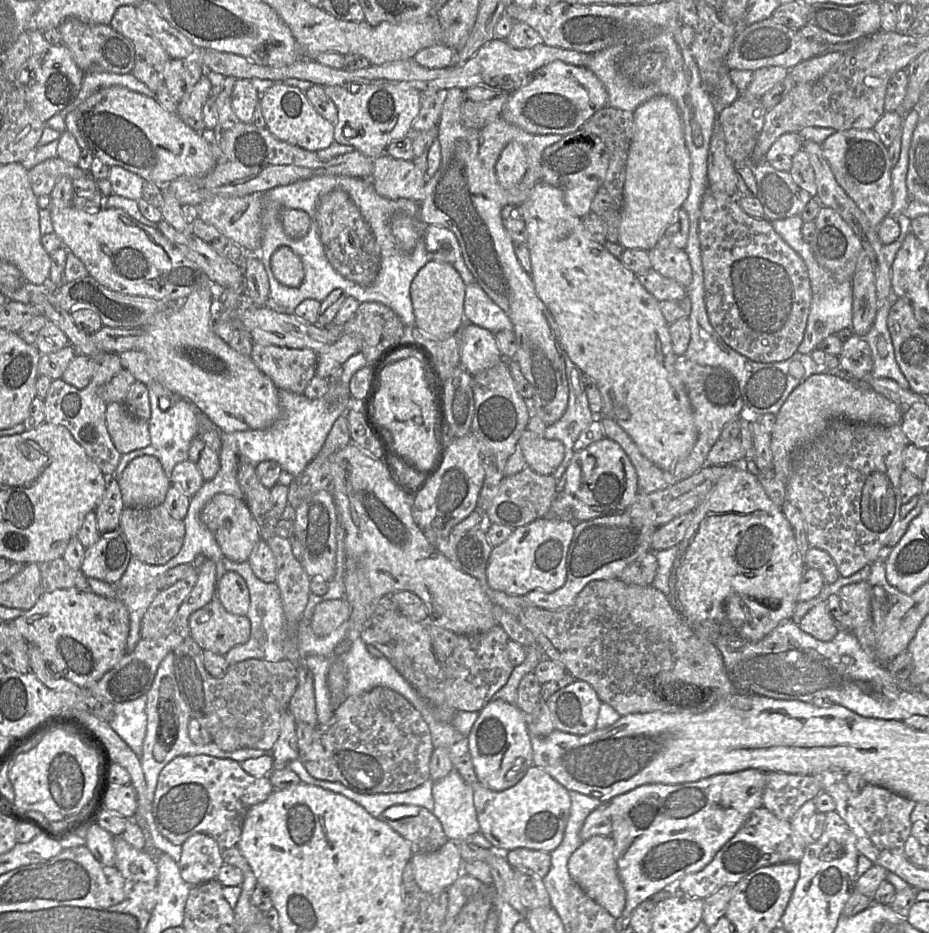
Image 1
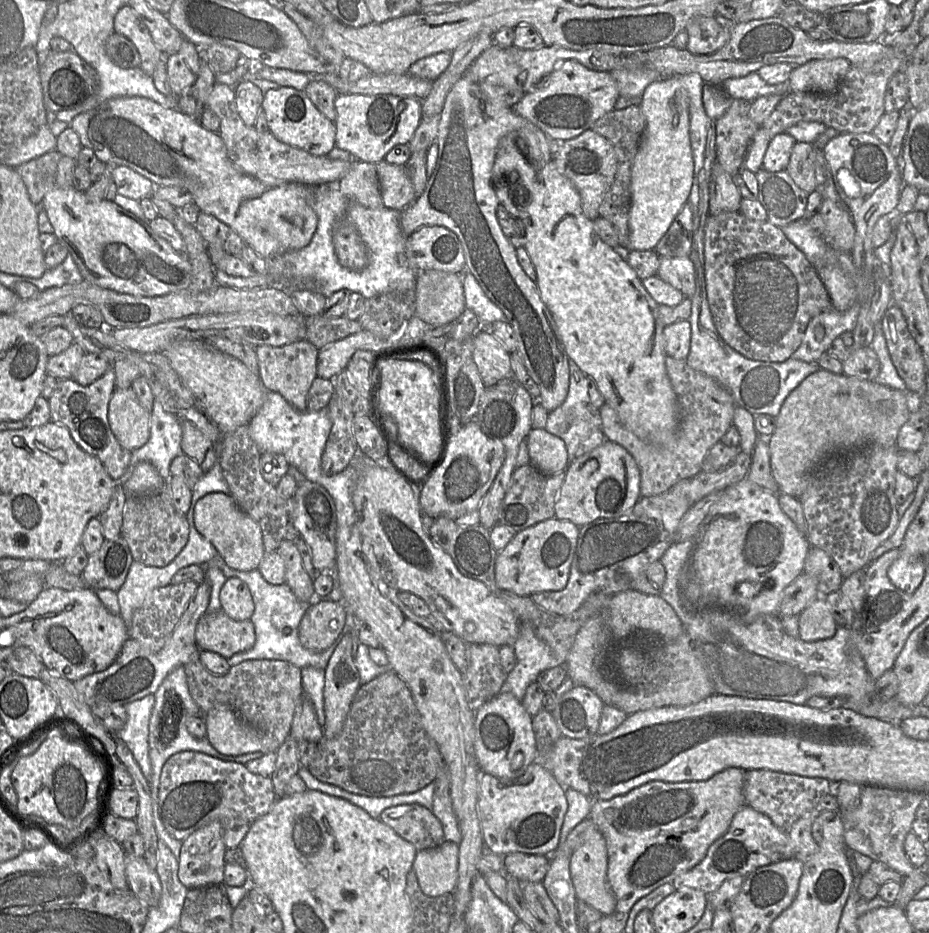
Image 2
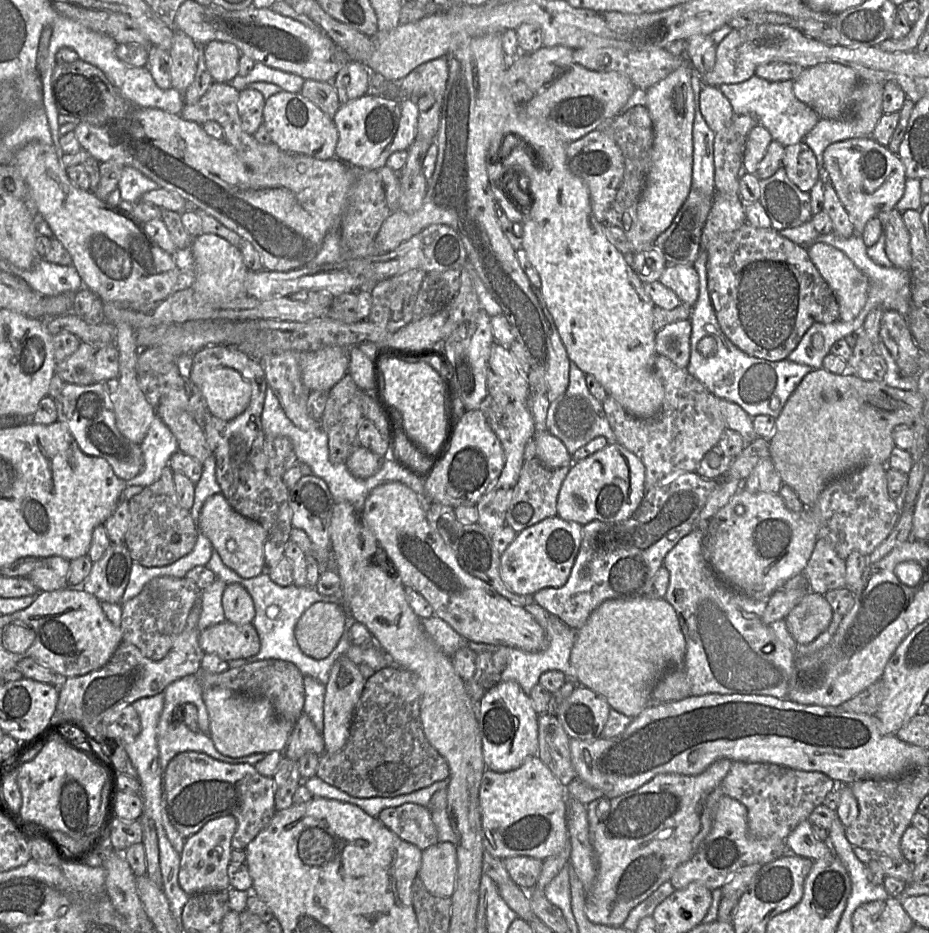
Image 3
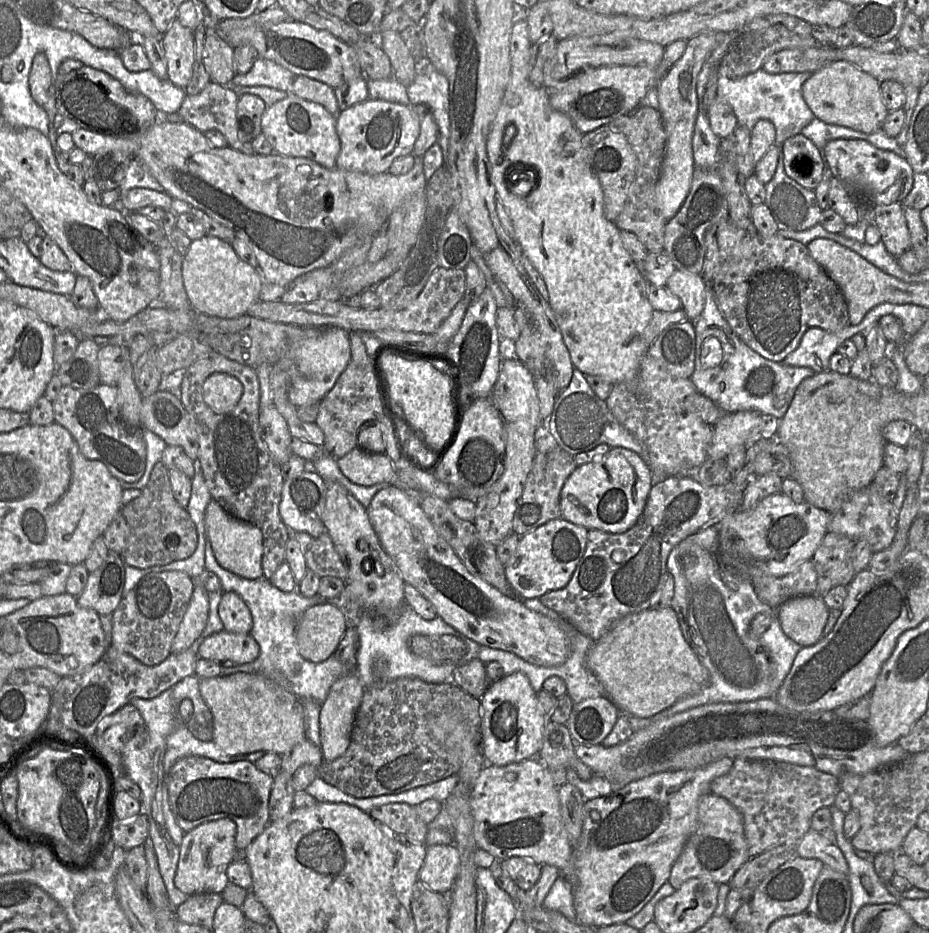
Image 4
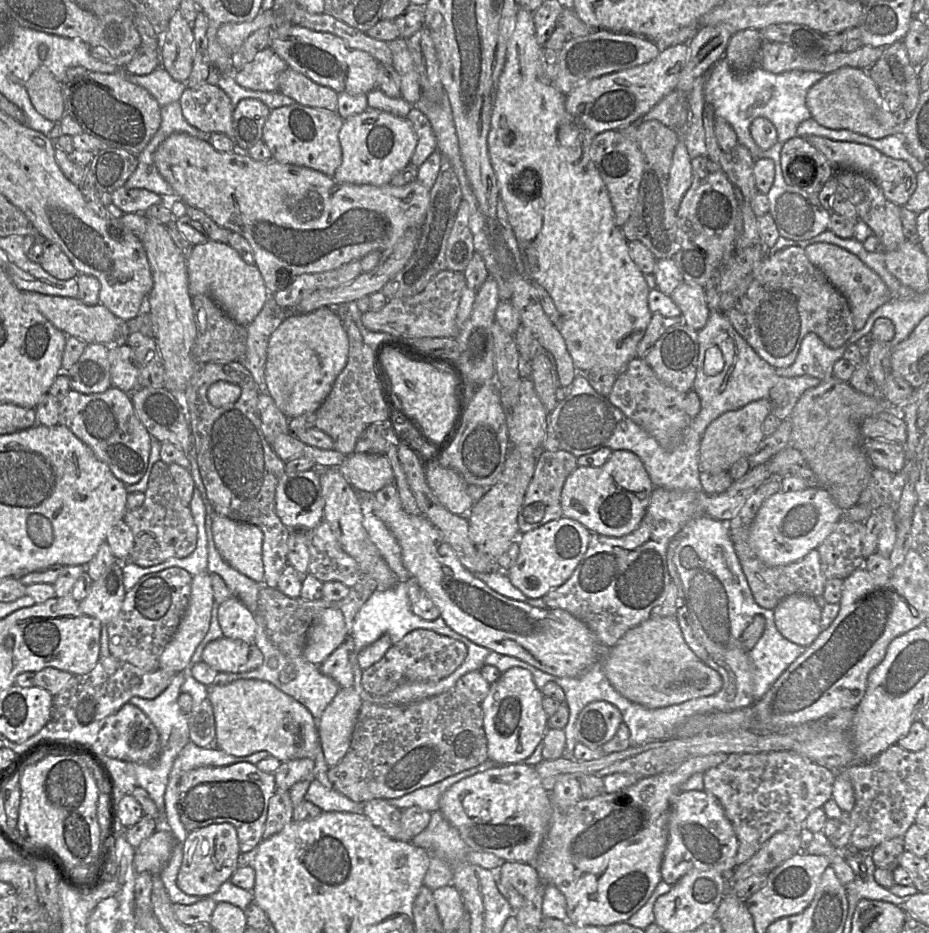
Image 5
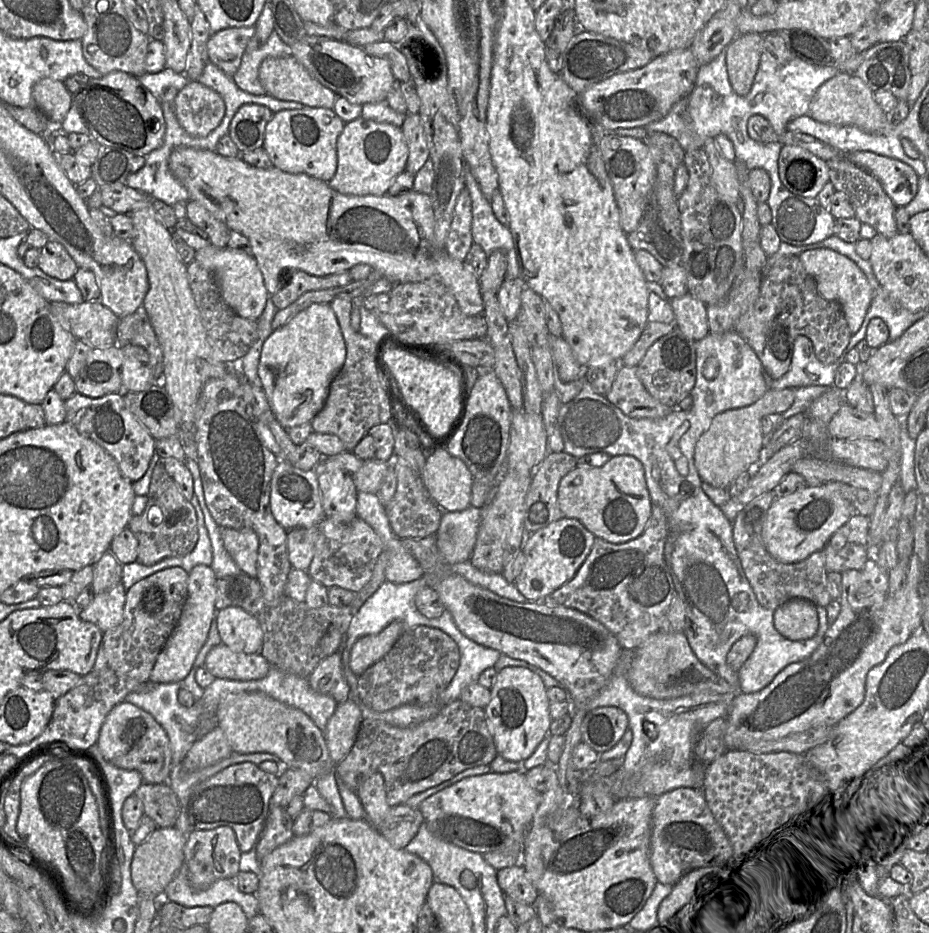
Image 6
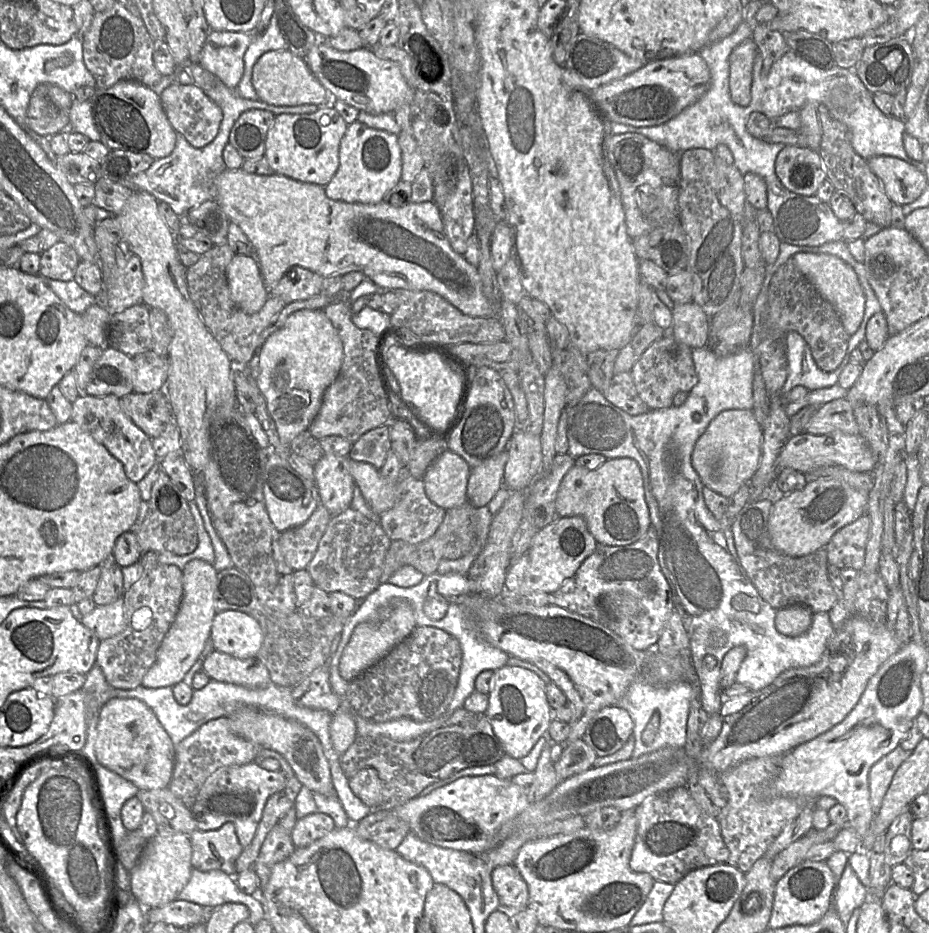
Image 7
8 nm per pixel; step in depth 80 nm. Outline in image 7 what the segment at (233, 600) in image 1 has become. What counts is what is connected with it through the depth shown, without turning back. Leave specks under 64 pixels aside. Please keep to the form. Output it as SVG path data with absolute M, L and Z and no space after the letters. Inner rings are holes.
M228 610L213 619L210 638L214 650L239 659L256 657L263 643L263 632L252 616Z

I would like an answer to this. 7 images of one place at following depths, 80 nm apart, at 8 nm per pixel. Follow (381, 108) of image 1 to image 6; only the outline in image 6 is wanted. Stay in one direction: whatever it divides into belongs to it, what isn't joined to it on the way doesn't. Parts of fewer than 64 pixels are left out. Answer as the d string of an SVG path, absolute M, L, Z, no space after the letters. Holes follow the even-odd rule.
M359 117L344 125L337 140L337 170L329 186L344 195L385 195L395 178L405 170L408 148L400 127Z

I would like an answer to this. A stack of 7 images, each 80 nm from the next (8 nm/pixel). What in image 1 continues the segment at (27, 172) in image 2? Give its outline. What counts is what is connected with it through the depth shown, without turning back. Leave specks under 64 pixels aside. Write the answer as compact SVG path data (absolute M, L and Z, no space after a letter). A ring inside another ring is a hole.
M59 157L48 159L28 170L28 178L36 197L50 196L55 184L62 177L72 180L90 176L77 165L70 165Z

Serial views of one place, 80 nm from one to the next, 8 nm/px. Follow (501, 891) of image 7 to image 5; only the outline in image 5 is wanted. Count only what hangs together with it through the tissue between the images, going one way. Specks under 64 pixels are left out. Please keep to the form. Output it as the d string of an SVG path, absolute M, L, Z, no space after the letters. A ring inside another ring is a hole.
M504 861L499 868L499 876L523 897L532 897L543 883L532 864L519 861Z

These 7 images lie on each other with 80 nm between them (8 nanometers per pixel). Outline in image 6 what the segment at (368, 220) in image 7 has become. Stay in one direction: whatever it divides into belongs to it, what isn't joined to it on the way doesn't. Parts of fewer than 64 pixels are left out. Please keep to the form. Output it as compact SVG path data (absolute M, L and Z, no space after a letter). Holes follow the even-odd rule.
M190 147L174 149L168 167L173 177L188 191L189 201L197 202L230 231L239 232L249 240L270 296L288 283L281 284L288 270L324 277L367 264L394 285L439 279L452 292L465 315L483 314L479 279L465 262L451 258L446 250L435 245L434 214L429 195L413 190L398 196L344 195L333 190L327 182L307 174L291 174L275 167L259 169L248 165L241 157L226 158L214 151Z

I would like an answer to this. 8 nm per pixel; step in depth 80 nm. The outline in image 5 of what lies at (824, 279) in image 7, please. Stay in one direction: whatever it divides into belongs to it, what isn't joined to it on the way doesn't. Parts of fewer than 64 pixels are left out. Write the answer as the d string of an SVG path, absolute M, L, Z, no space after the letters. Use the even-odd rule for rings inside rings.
M825 242L811 244L804 248L804 251L810 262L818 267L846 298L855 331L860 330L865 325L868 317L878 307L891 299L889 288L880 276L849 251Z

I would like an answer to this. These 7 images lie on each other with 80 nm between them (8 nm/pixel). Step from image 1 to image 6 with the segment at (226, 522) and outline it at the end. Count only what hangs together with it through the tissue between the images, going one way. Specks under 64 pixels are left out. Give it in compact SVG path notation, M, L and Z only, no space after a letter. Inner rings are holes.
M220 528L220 536L239 569L252 578L257 576L259 538L251 529Z

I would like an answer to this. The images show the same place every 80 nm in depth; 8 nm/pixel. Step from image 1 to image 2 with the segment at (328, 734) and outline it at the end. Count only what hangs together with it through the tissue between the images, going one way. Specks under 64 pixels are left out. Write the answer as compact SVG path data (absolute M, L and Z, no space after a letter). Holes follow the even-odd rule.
M392 669L359 688L340 734L331 739L323 736L316 750L308 771L323 783L362 796L417 792L432 783L445 767L436 743L422 725L408 686Z

